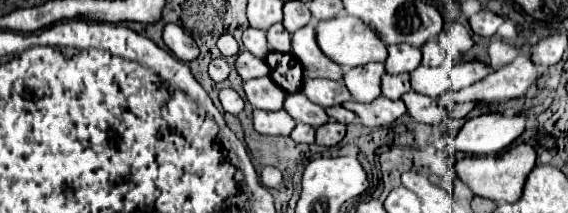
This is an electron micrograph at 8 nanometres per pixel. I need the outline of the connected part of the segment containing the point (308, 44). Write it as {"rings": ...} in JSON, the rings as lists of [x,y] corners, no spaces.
{"rings":[[[309,23],[307,27],[301,27],[299,31],[293,33],[293,49],[291,49],[291,53],[303,65],[305,77],[341,81],[343,69],[335,61],[331,61],[327,55],[323,55],[319,45],[317,45],[315,23]]]}

